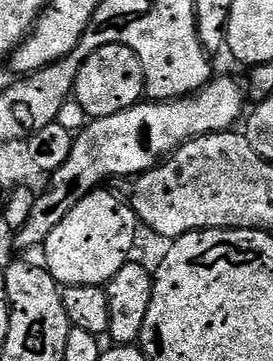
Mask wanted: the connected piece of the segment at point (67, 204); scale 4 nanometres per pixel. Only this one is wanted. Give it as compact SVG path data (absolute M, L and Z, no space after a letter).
M211 78L210 82L185 99L172 99L169 101L139 101L134 106L124 109L120 113L112 113L108 117L90 119L87 127L82 132L74 135L74 144L68 153L68 161L60 165L49 176L49 183L42 195L37 196L32 205L32 213L28 213L28 221L24 221L22 227L17 228L18 243L22 247L41 248L46 242L48 233L60 225L77 203L89 195L91 191L97 191L109 179L126 179L137 177L145 171L151 171L163 162L167 157L173 155L174 150L183 147L189 139L195 139L198 135L214 135L218 131L228 131L235 126L234 122L241 120L244 115L242 111L242 95L244 99L244 87L234 79Z

